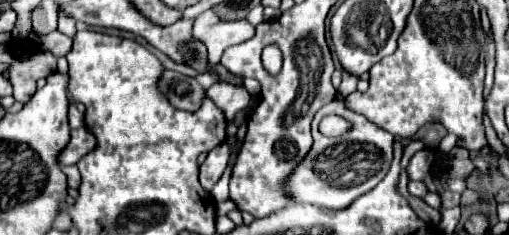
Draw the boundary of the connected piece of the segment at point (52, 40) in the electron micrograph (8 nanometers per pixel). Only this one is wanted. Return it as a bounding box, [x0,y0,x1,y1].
[30,29,72,57]

